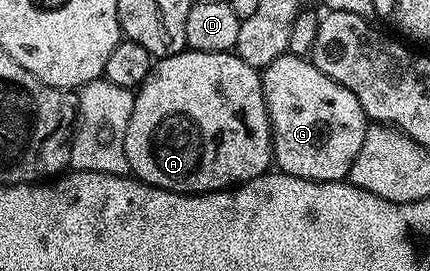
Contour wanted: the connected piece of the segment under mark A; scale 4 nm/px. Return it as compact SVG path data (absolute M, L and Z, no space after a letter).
M187 49L182 53L174 53L168 57L160 57L154 62L149 75L143 84L138 86L133 103L133 115L129 119L129 127L125 131L125 155L127 168L146 185L155 185L159 189L171 189L174 193L190 191L192 193L218 193L230 190L245 181L252 181L268 172L273 165L273 150L271 148L271 118L267 115L267 100L263 97L263 79L260 70L249 67L233 51L226 53L210 53Z

